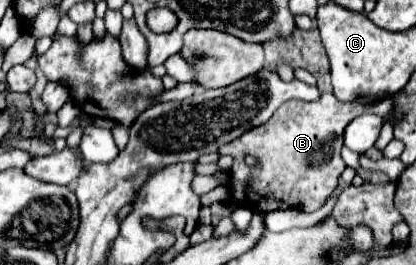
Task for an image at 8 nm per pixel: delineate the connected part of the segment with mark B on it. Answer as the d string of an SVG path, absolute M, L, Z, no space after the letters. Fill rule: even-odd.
M321 93L321 97L317 101L287 101L283 103L267 123L257 125L249 131L245 131L241 137L237 137L235 141L227 143L223 149L219 149L221 155L233 155L235 163L231 169L231 195L233 199L241 205L241 207L251 207L253 211L275 211L275 209L291 209L297 205L303 205L303 209L307 213L317 211L319 207L323 207L323 203L327 201L327 197L335 191L339 175L343 173L343 169L347 167L341 159L341 147L343 147L343 127L347 127L347 123L363 113L377 113L377 115L389 115L393 111L393 97L389 99L381 99L377 103L369 103L369 105L357 105L355 101L351 103L343 103L339 101L333 93ZM245 155L255 155L259 157L261 165L259 169L249 169L243 159Z

